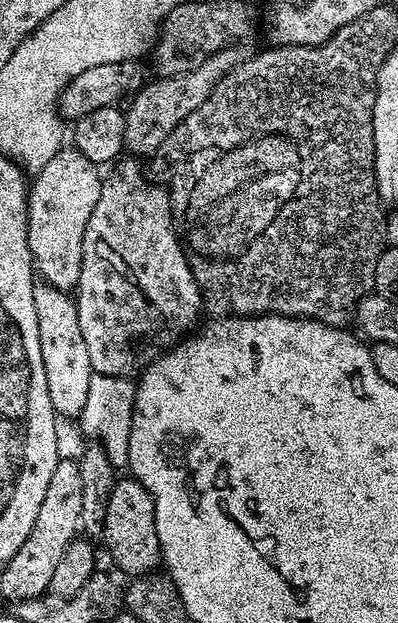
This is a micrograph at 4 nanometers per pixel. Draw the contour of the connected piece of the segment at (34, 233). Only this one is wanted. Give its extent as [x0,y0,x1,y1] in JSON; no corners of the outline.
[27,147,103,291]

